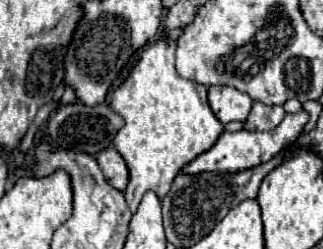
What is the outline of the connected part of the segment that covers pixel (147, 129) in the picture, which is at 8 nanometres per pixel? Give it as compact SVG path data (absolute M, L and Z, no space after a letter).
M174 30L170 42L160 38L158 42L148 44L140 54L138 64L130 70L126 82L116 88L110 102L112 110L126 120L114 138L114 146L130 170L124 198L132 214L138 210L138 204L148 190L156 192L162 200L170 192L170 186L182 168L210 150L224 132L224 126L208 106L206 86L180 78L174 68L174 46L178 34L180 30Z

